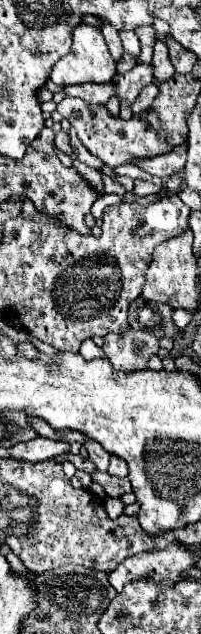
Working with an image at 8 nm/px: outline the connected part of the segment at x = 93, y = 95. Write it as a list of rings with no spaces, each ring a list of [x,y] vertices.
[[[70,85],[64,87],[64,93],[68,97],[78,97],[86,101],[88,105],[104,105],[114,95],[114,85]]]

